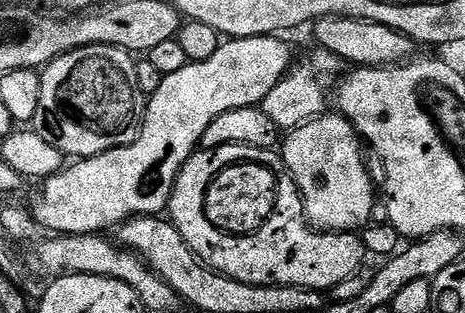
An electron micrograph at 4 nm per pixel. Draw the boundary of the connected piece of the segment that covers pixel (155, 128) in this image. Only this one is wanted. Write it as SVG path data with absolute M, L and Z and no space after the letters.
M279 35L241 36L239 38L225 39L221 43L220 48L214 50L214 55L211 58L206 58L202 62L189 62L186 66L182 66L182 70L178 70L178 74L170 74L164 77L162 86L158 86L158 90L154 90L154 94L147 97L144 110L144 125L141 126L138 138L134 143L127 144L121 148L115 148L114 150L106 150L97 156L77 159L43 181L39 185L40 193L37 194L36 201L30 204L30 211L33 218L44 230L52 234L59 234L61 236L91 236L93 234L107 233L109 231L107 228L113 227L112 229L115 229L117 226L123 224L124 221L131 220L137 216L154 216L163 213L167 209L168 201L172 199L172 191L176 185L178 174L184 168L185 162L191 158L193 152L201 147L204 135L206 134L206 126L210 126L210 122L214 122L214 118L218 118L220 115L226 114L235 108L254 108L263 105L266 94L270 94L270 90L274 90L274 86L278 86L278 82L287 74L293 63L294 55L292 56L292 48Z

